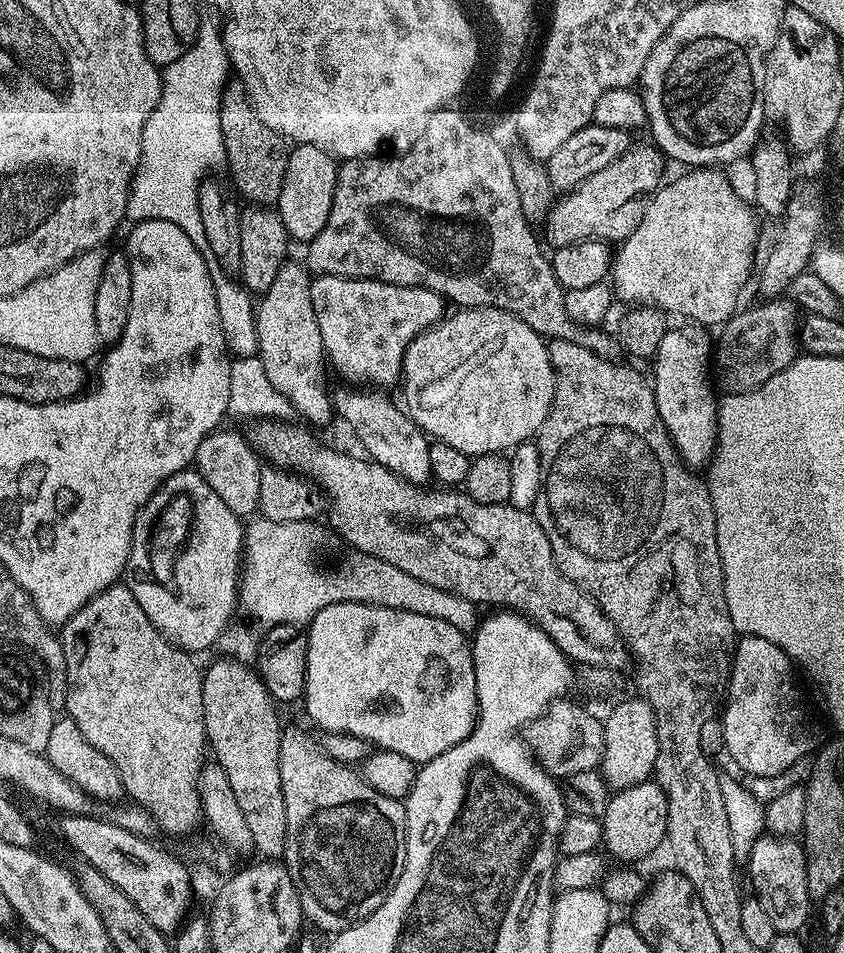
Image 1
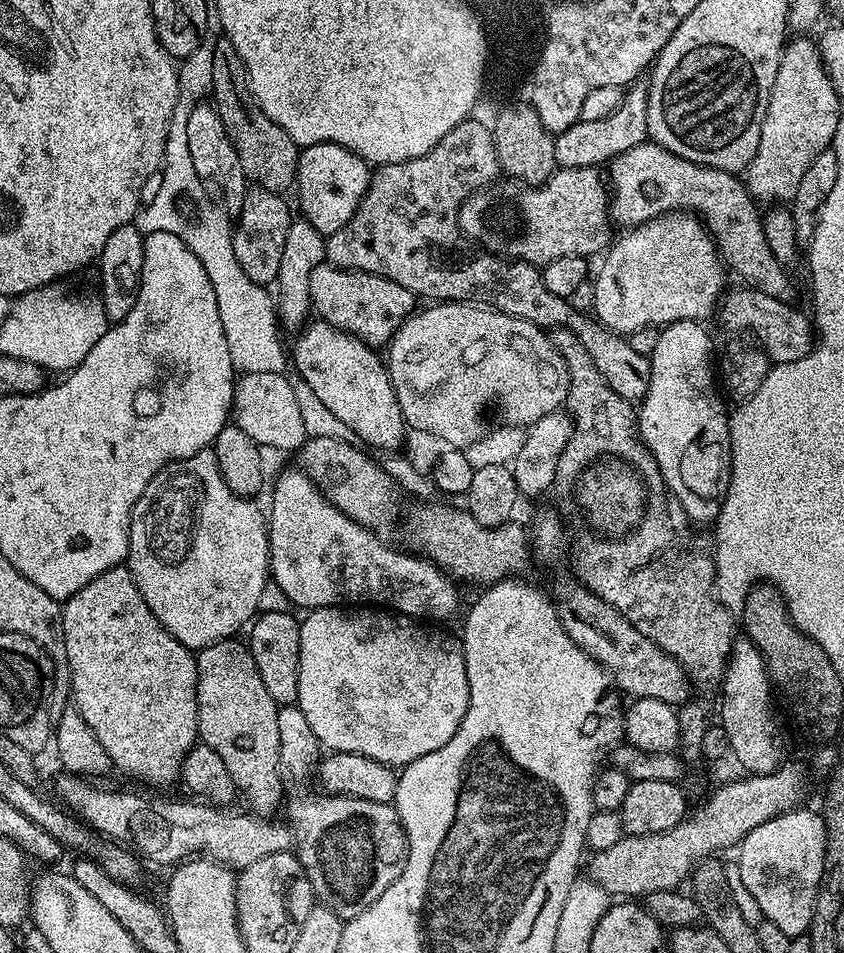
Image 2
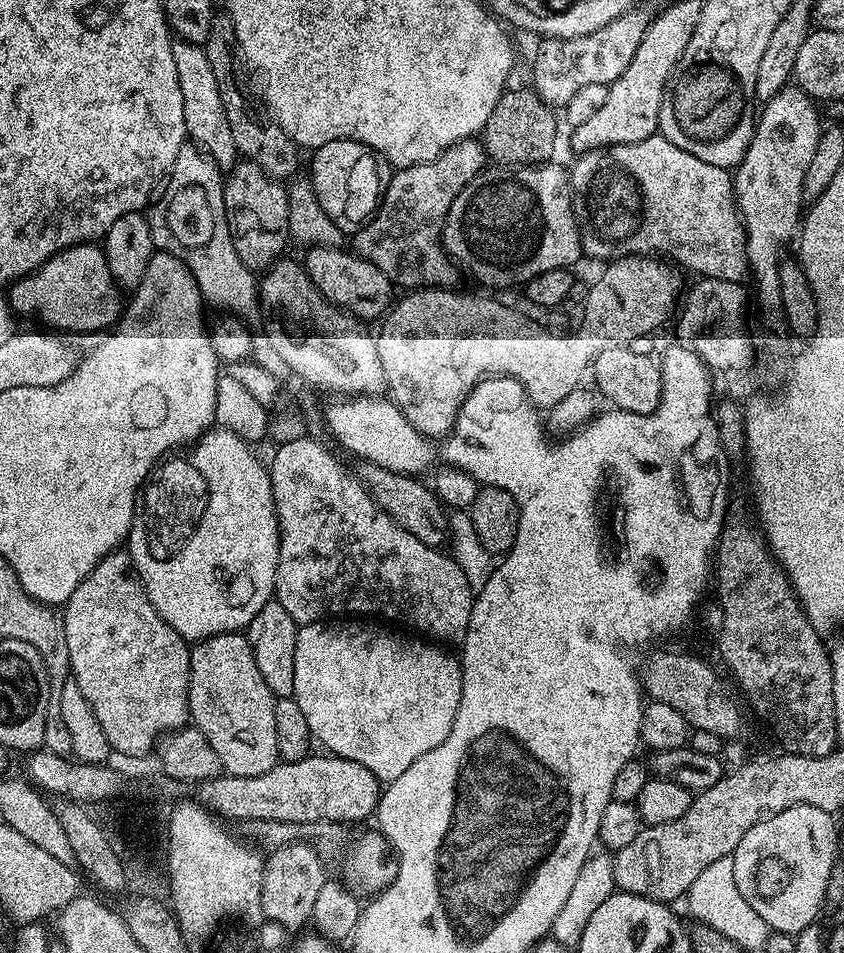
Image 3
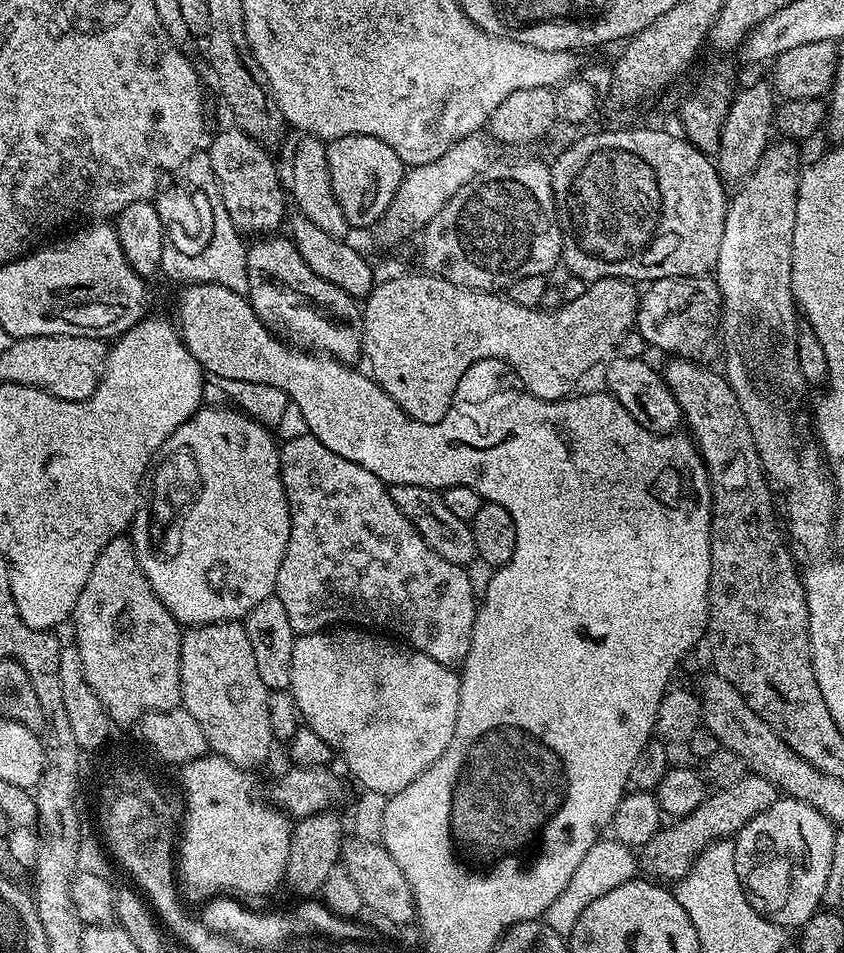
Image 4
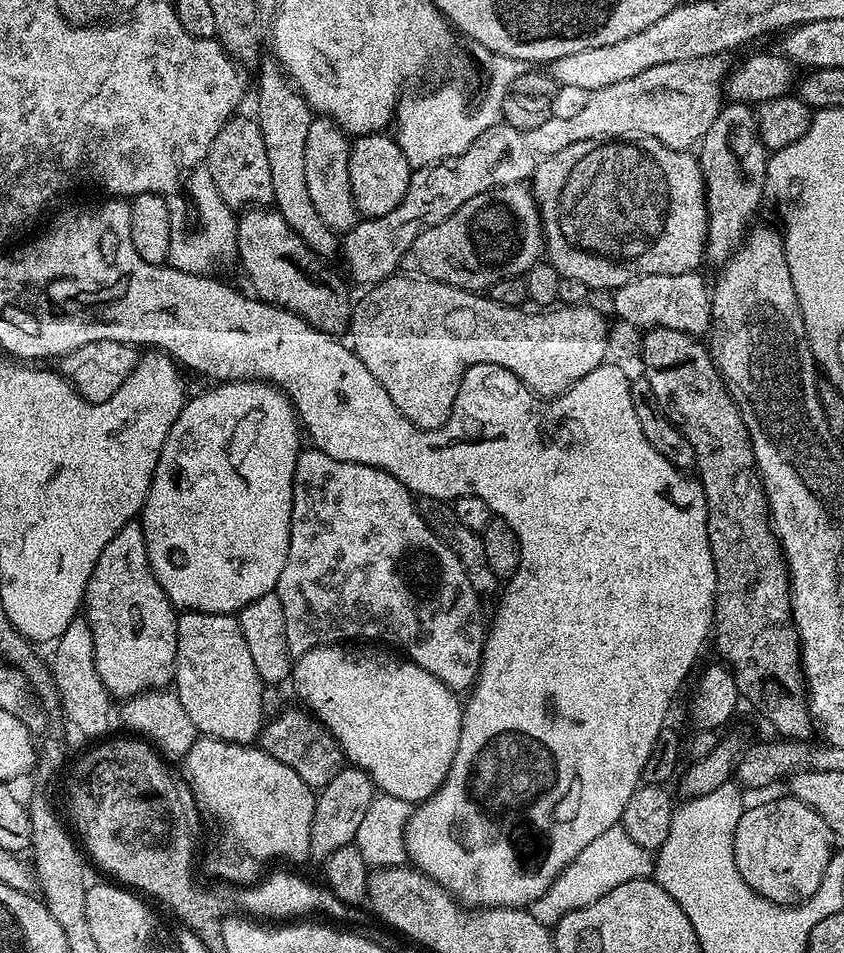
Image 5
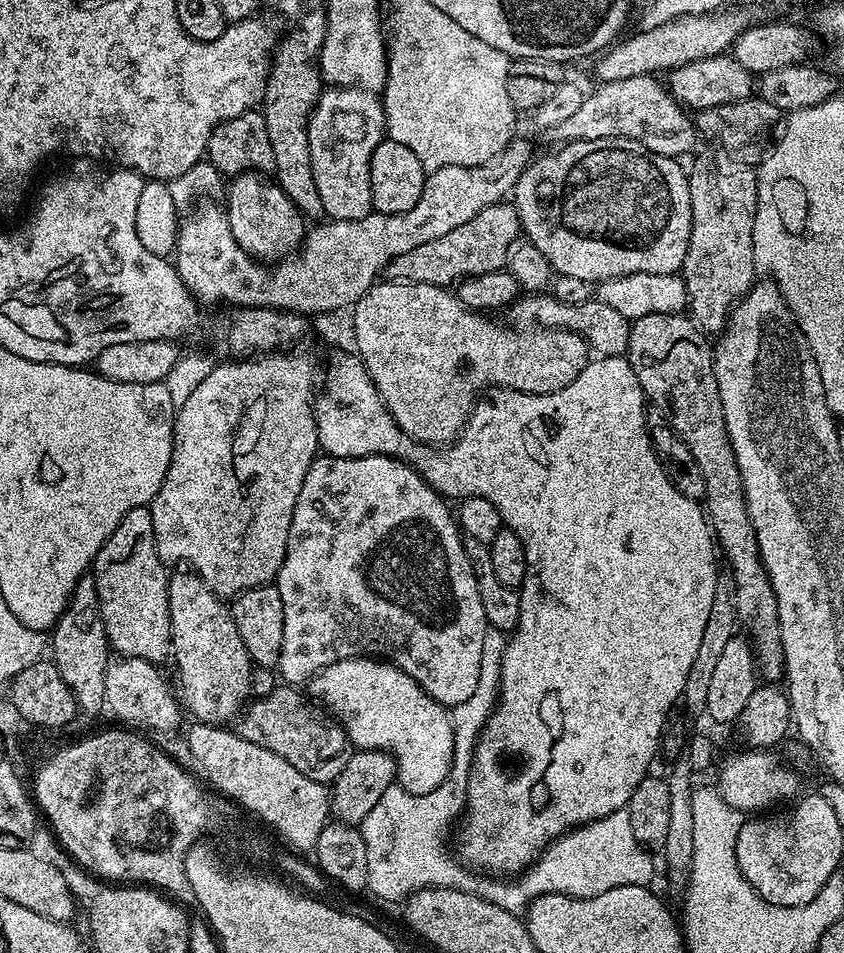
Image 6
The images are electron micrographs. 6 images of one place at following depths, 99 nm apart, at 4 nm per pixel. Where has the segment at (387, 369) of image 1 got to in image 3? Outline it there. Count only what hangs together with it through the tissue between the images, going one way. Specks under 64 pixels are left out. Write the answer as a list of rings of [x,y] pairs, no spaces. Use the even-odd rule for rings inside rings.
[[[343,247],[308,248],[305,251],[305,256],[302,257],[304,271],[308,273],[312,285],[324,295],[326,300],[335,304],[337,308],[343,308],[349,316],[360,322],[376,319],[376,321],[379,321],[394,303],[394,295],[392,296],[394,285],[392,281],[386,278],[386,274],[382,274],[382,270],[378,270],[378,266],[374,266],[374,262],[366,262],[366,258],[357,256],[355,251],[344,251]]]

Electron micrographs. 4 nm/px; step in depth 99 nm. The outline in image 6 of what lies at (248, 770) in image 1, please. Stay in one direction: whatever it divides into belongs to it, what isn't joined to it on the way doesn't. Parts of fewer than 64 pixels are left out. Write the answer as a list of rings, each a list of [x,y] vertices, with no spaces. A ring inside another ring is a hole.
[[[176,570],[169,575],[168,597],[172,627],[171,659],[176,660],[176,672],[180,675],[179,699],[187,711],[189,708],[196,715],[195,719],[199,723],[227,725],[227,720],[232,715],[235,717],[249,699],[251,672],[254,667],[250,654],[246,654],[246,646],[242,646],[242,634],[238,634],[238,626],[234,626],[232,609],[221,597],[213,594],[210,586],[206,586],[206,582],[202,582],[202,578],[191,570]]]

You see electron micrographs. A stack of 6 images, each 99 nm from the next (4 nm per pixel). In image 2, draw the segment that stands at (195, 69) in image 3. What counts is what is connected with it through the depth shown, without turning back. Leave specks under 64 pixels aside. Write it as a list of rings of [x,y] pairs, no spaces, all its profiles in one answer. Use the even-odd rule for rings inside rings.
[[[211,103],[191,105],[186,120],[186,146],[190,150],[190,162],[194,162],[196,176],[211,199],[217,205],[225,204],[232,214],[239,213],[244,195],[250,191],[250,181],[242,170],[242,162],[238,162],[238,150],[234,150],[234,142],[230,142],[230,134],[226,134],[226,126],[222,126],[222,118]]]

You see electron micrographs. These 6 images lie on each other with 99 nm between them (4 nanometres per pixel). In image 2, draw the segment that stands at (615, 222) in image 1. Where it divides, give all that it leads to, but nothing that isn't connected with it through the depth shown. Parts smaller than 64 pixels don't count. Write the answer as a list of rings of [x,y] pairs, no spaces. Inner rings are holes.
[[[557,167],[548,183],[535,186],[525,186],[515,179],[504,178],[468,196],[460,207],[460,231],[473,245],[505,260],[543,266],[567,256],[592,258],[595,252],[603,253],[613,239],[610,192],[605,177],[595,168]]]

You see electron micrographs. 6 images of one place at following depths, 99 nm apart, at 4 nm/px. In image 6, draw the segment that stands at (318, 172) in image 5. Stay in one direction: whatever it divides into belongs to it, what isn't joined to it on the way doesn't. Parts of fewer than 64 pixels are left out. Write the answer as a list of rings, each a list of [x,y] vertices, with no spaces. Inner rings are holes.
[[[328,86],[321,91],[318,102],[308,118],[310,166],[314,166],[314,186],[322,198],[328,220],[357,220],[374,211],[370,190],[370,158],[384,141],[384,101],[375,91],[359,86]]]

